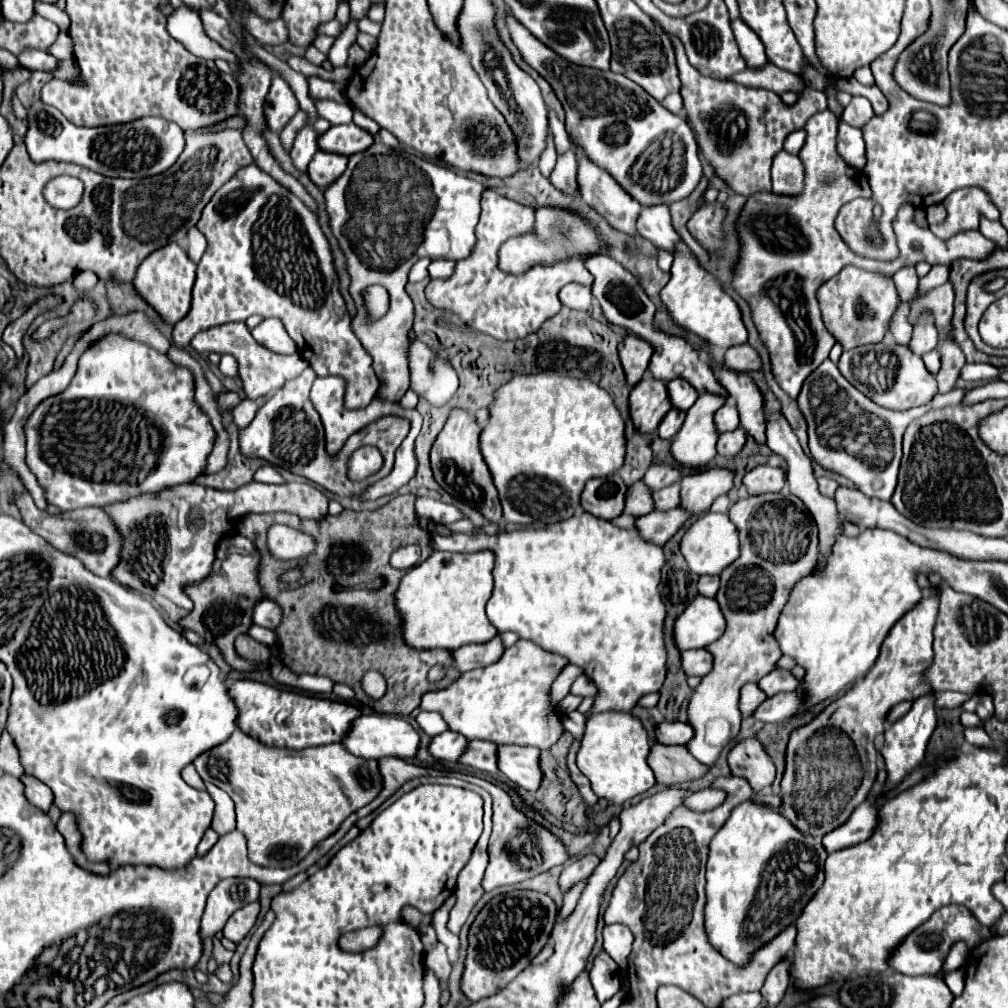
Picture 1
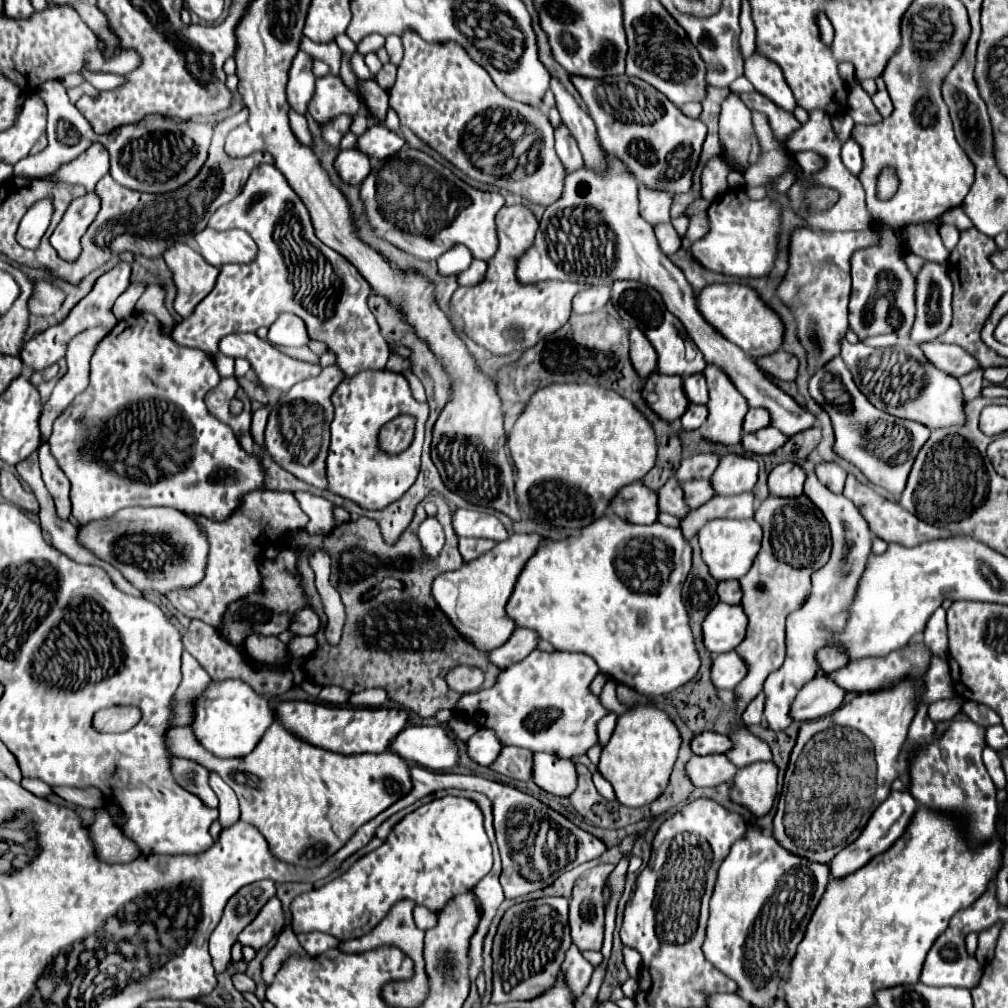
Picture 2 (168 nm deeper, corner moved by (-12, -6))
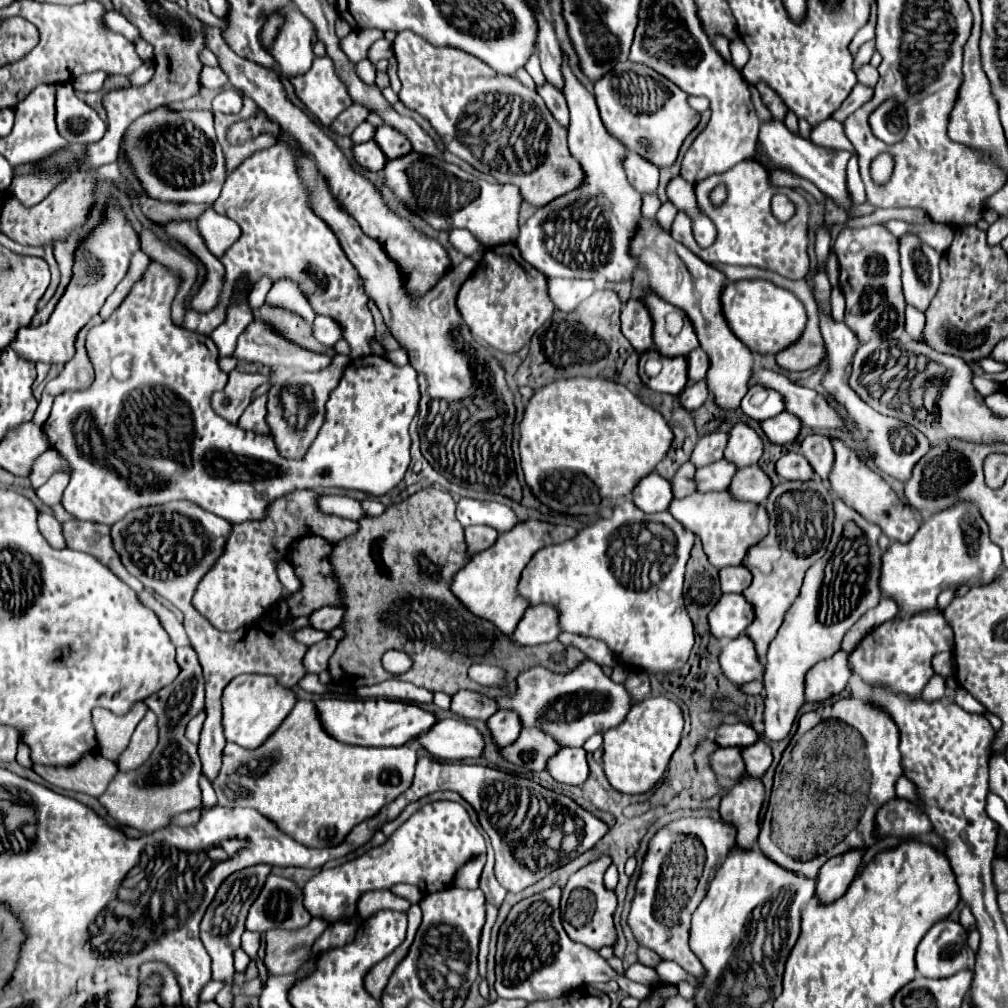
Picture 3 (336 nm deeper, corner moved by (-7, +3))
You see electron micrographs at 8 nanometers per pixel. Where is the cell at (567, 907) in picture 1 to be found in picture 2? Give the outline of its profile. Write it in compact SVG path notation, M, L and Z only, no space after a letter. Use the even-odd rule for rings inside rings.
M576 945L570 947L570 951L566 953L566 961L562 963L562 971L564 971L564 983L570 989L572 999L578 999L584 989L588 987L594 967L582 957L580 949Z

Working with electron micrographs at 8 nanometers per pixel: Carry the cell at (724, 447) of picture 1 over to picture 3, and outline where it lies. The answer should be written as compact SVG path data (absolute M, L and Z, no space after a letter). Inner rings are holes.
M781 412L779 416L761 422L761 430L769 438L769 442L789 444L789 442L793 442L797 438L797 434L801 430L801 424L799 424L799 420L795 416L787 414L787 412Z

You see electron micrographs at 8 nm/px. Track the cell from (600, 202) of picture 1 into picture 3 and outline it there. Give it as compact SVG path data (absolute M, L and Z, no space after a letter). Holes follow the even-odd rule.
M535 6L535 12L537 12L537 20L539 20L537 52L539 52L539 58L541 58L543 74L557 90L563 92L563 88L565 88L565 80L563 80L563 72L561 72L563 58L561 58L561 48L559 48L557 38L555 38L555 30L553 30L549 20L539 16L539 8L537 6Z

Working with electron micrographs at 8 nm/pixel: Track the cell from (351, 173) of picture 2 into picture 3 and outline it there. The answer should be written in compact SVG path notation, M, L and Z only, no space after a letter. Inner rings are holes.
M369 140L365 144L355 144L353 158L361 168L371 170L371 172L379 172L383 168L383 164L387 162L385 154L379 150L379 146L373 140Z

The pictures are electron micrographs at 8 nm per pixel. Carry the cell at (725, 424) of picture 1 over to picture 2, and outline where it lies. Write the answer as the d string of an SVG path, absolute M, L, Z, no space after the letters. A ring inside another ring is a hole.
M762 407L750 409L744 419L744 433L754 433L754 431L764 429L768 425L770 425L770 413L766 409L762 409Z

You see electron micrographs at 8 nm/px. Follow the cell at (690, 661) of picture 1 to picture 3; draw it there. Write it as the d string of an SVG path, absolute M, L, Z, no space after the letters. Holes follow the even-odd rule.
M747 634L723 644L719 654L719 664L723 674L737 686L763 676L763 666L757 660L753 642L749 640Z

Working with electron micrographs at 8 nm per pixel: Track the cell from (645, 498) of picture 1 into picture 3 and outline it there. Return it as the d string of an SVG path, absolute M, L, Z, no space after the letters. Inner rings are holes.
M691 462L683 464L677 474L671 480L671 488L673 488L673 496L675 498L685 498L689 494L695 492L695 482L693 482L693 474L695 474L695 466Z

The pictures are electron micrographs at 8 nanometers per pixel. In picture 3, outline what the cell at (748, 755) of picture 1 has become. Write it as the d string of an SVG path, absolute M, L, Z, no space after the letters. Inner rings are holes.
M745 774L723 798L721 798L721 818L735 824L739 848L753 848L759 836L759 810L763 804L765 788L759 778Z

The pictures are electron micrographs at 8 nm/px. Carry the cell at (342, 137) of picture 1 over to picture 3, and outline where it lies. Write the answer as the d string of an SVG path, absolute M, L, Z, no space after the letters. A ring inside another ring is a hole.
M385 124L379 126L379 128L375 128L375 136L373 136L373 140L375 140L377 146L385 152L387 158L403 156L403 154L407 154L407 152L411 150L409 140L407 140L401 132L397 132L395 128L385 126Z

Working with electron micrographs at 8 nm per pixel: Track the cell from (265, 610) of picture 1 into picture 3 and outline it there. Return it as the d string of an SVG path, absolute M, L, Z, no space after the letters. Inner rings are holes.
M323 606L317 612L309 614L311 626L325 632L337 628L341 624L341 618L343 618L343 608L337 608L337 606Z

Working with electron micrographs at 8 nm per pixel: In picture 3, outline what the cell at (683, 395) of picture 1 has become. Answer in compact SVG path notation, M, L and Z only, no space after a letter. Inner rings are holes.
M695 348L695 352L691 352L691 356L687 358L687 378L689 378L689 382L703 380L707 368L709 368L707 354L701 348Z

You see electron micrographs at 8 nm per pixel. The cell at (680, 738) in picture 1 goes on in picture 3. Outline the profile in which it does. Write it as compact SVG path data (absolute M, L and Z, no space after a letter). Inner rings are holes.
M735 722L735 724L721 724L717 728L717 734L715 734L715 742L719 746L737 746L737 748L743 748L743 746L751 746L759 736L755 734L755 730L745 724L745 722Z

